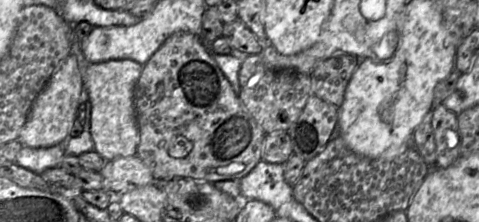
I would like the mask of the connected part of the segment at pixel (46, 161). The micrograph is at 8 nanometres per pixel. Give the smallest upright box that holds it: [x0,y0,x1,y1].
[16,142,66,174]

